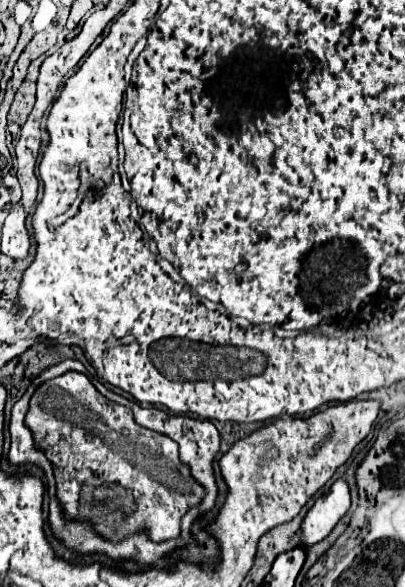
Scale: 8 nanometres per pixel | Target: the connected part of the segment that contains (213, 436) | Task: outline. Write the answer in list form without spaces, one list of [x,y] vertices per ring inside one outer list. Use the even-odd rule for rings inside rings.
[[[67,359],[67,361],[63,361],[63,363],[55,365],[55,367],[51,367],[47,377],[53,379],[53,377],[59,377],[59,375],[63,375],[63,373],[67,373],[67,371],[77,371],[77,373],[87,375],[87,377],[91,379],[91,383],[95,385],[95,389],[97,389],[103,397],[107,397],[109,401],[115,401],[115,403],[121,403],[121,405],[129,407],[129,409],[133,411],[133,419],[135,419],[135,423],[139,423],[141,427],[147,427],[147,429],[151,429],[151,431],[165,433],[167,437],[171,437],[171,439],[179,445],[179,457],[181,457],[181,463],[183,463],[183,465],[189,465],[193,479],[195,479],[199,485],[203,485],[203,489],[205,489],[205,497],[203,497],[203,501],[201,501],[201,505],[199,505],[201,513],[213,509],[215,499],[217,499],[217,485],[215,485],[213,465],[211,465],[211,463],[213,463],[215,455],[219,453],[219,431],[215,429],[215,425],[213,425],[211,421],[191,419],[191,417],[185,417],[185,415],[169,415],[167,411],[161,411],[161,409],[155,409],[155,407],[141,407],[141,405],[137,405],[135,401],[129,401],[129,399],[125,399],[125,397],[121,397],[121,395],[109,391],[109,389],[99,381],[99,379],[91,377],[91,375],[87,373],[87,369],[85,369],[79,361],[75,361],[75,359]]]

